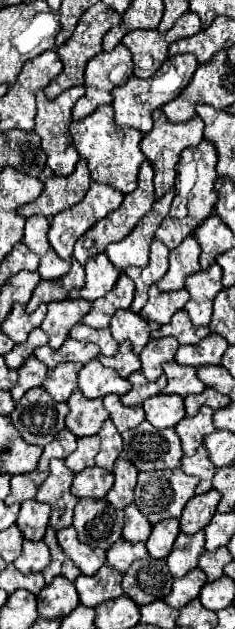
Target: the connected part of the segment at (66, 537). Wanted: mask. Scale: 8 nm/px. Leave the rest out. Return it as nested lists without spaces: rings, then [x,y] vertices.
[[[73,526],[69,528],[63,528],[57,532],[57,540],[63,548],[63,552],[75,560],[75,564],[79,566],[79,570],[87,576],[95,576],[97,570],[107,562],[105,560],[105,550],[99,550],[99,548],[91,548],[83,542],[79,542],[77,538],[77,532]]]

